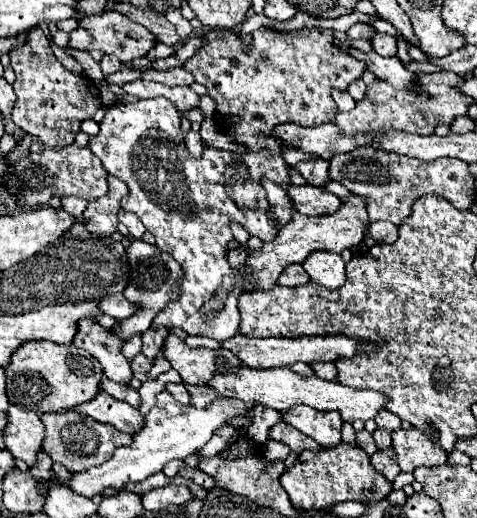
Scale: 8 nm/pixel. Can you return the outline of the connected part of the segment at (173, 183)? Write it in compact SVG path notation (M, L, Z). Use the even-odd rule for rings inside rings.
M167 98L113 104L107 108L99 126L101 132L89 138L89 148L103 162L107 174L127 184L129 194L121 198L121 208L137 214L145 228L155 236L155 244L163 252L171 254L185 272L181 296L175 302L169 302L161 314L157 314L151 330L159 330L161 326L181 328L189 336L209 336L219 342L229 340L239 330L239 288L229 294L225 308L215 316L209 316L207 322L197 314L199 308L221 286L221 278L233 270L227 264L227 244L233 240L229 222L235 220L243 224L251 236L257 236L265 242L273 240L279 228L293 216L293 206L287 198L287 192L273 182L263 180L267 200L275 210L279 226L271 224L265 212L239 210L225 194L221 178L225 164L231 164L239 158L217 148L207 148L201 158L191 156L181 136L181 114L177 114L177 108Z

